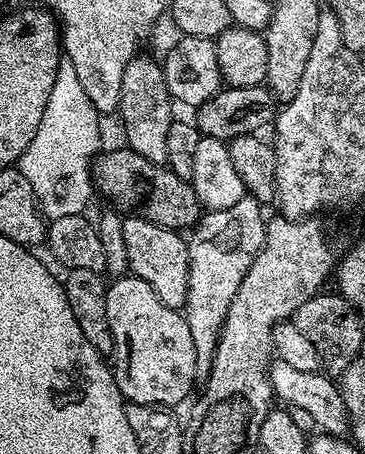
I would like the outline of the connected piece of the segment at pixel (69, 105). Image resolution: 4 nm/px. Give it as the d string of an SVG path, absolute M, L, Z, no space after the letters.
M63 58L56 70L56 82L52 94L48 94L48 106L44 106L44 118L40 118L36 138L28 142L28 150L24 150L16 165L24 178L28 178L28 186L32 186L32 194L47 221L81 216L87 211L92 193L92 165L103 147L98 120L100 114L92 98L84 94L76 66Z

